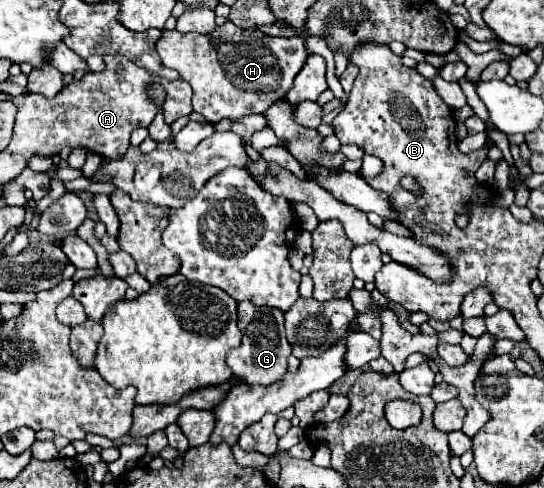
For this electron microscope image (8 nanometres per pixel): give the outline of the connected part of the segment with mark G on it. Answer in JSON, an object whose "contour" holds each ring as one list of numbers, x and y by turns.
{"contour":[[249,300,237,304,239,312,239,330,243,332,243,344,229,352,227,364,233,374,245,384,261,384,269,386,279,382,287,374,287,358,291,354,291,346,285,336,285,312,279,308,257,306]]}

